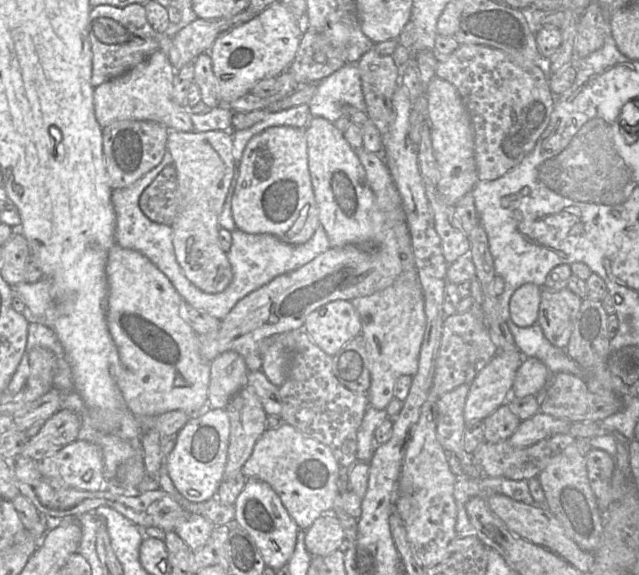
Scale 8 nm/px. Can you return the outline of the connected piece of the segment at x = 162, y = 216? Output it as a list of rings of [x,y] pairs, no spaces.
[[[173,164],[166,165],[144,189],[139,207],[153,222],[171,225],[180,208],[180,193]]]

